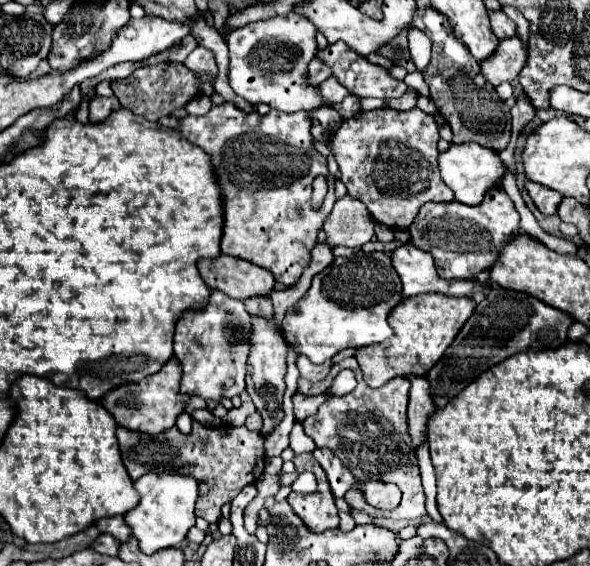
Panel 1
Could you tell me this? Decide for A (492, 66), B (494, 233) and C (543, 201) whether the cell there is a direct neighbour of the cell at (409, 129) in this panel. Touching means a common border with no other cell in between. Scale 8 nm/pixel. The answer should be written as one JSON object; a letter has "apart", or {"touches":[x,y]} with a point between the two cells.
{"A":"apart","B":{"touches":[428,202]},"C":"apart"}

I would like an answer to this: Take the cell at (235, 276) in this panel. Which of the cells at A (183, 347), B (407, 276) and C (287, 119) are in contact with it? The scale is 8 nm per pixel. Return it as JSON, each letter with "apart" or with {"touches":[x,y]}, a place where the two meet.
{"A":{"touches":[227,295]},"B":"apart","C":{"touches":[250,262]}}

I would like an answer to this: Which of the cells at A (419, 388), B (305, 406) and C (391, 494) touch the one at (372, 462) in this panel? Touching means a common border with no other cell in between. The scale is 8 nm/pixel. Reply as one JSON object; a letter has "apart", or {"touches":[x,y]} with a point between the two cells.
{"A":{"touches":[406,413]},"B":{"touches":[313,414]},"C":{"touches":[383,482]}}

